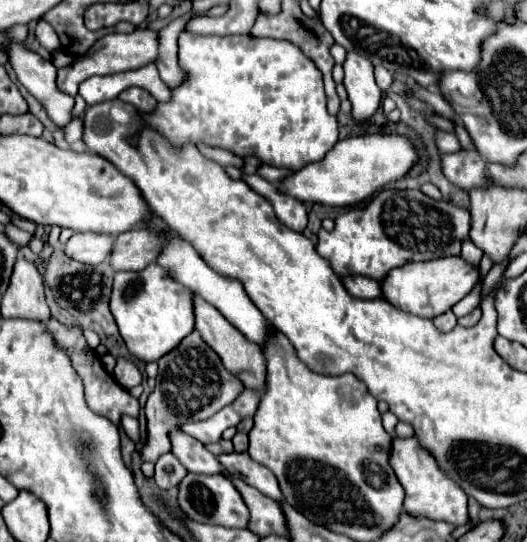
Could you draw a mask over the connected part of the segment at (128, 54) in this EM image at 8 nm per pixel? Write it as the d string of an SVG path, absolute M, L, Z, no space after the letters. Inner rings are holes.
M143 28L131 34L107 34L101 40L95 42L95 46L85 54L77 56L75 62L67 68L61 68L57 74L57 88L61 92L67 92L69 96L77 96L77 88L83 80L91 76L109 76L109 74L119 74L135 68L143 68L149 62L155 62L157 56L157 46L159 46L159 32L151 28Z

